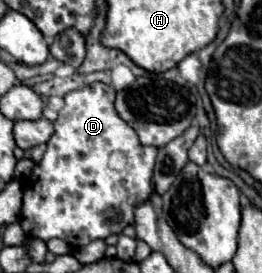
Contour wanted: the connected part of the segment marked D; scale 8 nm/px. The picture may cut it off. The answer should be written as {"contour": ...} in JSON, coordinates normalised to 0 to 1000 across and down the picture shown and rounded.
{"contour":[[[359,300],[244,352],[252,381],[206,447],[206,498],[183,513],[183,549],[130,608],[92,689],[92,755],[76,828],[115,872],[198,879],[229,872],[267,901],[328,901],[366,872],[458,857],[481,821],[511,813],[511,755],[580,703],[580,623],[603,542],[542,535],[527,491],[435,403],[435,322]]]}

